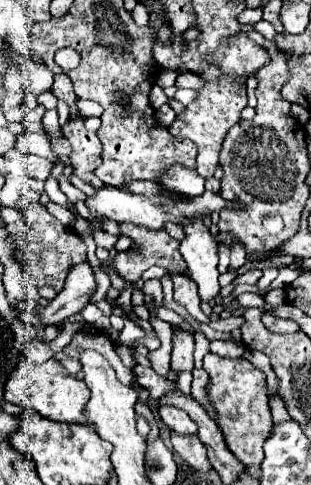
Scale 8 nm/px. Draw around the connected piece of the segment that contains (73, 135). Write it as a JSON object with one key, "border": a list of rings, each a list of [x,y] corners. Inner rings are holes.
{"border":[[[83,116],[75,122],[67,122],[63,126],[63,136],[69,140],[71,144],[71,154],[69,154],[69,162],[73,166],[73,172],[77,178],[81,178],[83,182],[95,186],[95,188],[103,188],[107,184],[103,184],[101,178],[97,178],[95,168],[101,166],[101,152],[103,146],[97,138],[97,134],[87,132],[83,126]]]}

